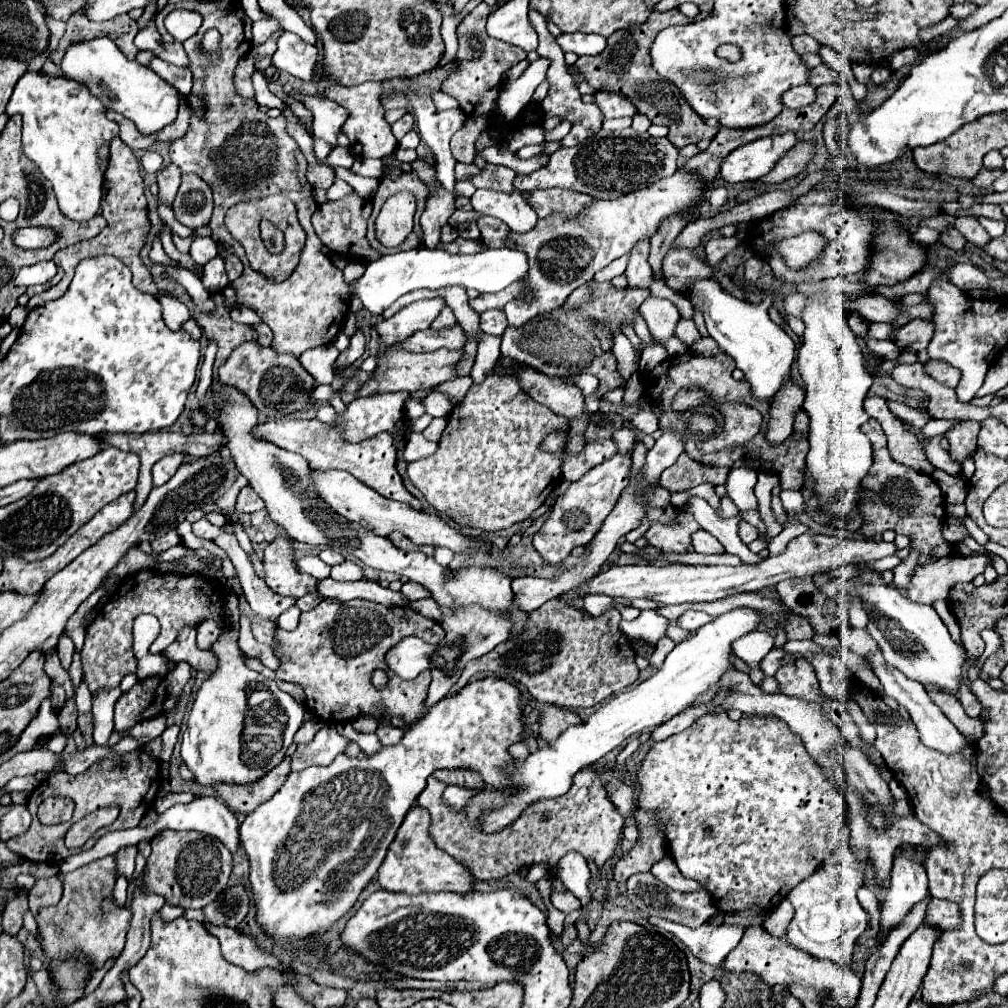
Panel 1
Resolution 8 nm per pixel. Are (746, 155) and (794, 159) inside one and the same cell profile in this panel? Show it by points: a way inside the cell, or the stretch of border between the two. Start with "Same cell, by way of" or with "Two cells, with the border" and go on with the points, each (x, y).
Two cells, with the border (756, 182), (765, 174), (768, 174), (775, 167), (775, 164), (798, 142)

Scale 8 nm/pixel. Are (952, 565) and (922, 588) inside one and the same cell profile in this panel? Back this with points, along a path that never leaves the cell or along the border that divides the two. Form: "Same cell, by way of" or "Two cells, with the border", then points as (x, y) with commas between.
Same cell, by way of (935, 573)

